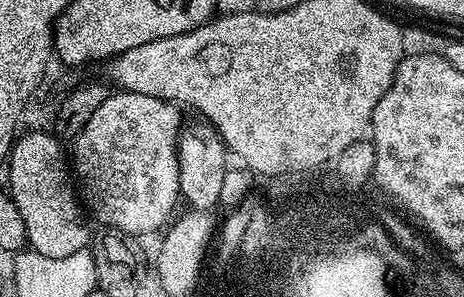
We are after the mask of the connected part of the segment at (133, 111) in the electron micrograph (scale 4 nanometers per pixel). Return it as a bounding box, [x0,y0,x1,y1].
[73,91,185,235]

